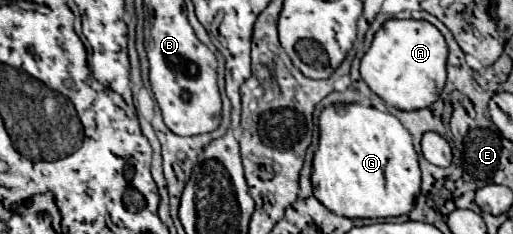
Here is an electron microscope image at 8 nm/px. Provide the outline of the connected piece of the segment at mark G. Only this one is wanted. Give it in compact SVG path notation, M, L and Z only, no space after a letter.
M335 104L319 116L319 148L313 156L313 192L317 200L337 216L345 218L389 218L409 214L421 190L421 172L411 134L389 112L361 104Z

